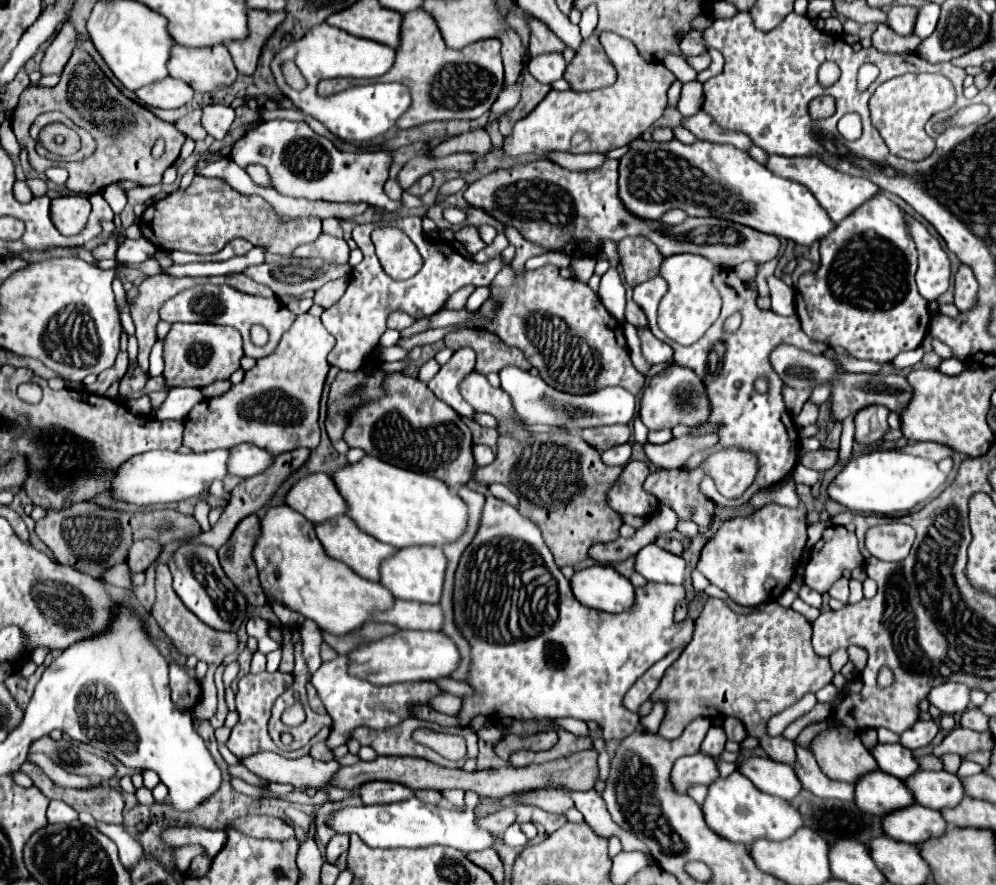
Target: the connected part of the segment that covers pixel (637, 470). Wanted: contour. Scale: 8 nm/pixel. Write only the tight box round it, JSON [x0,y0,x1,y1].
[608,462,658,516]

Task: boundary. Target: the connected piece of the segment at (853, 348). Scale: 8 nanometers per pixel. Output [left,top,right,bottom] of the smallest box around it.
[796,196,932,362]

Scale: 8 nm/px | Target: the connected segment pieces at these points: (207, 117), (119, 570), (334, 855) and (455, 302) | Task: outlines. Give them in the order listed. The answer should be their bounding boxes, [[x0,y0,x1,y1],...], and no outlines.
[[202,104,234,140],[104,564,132,590],[326,834,348,862],[444,286,474,310]]

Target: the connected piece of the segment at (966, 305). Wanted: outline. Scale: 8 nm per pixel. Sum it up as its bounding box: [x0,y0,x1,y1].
[954,266,978,312]

